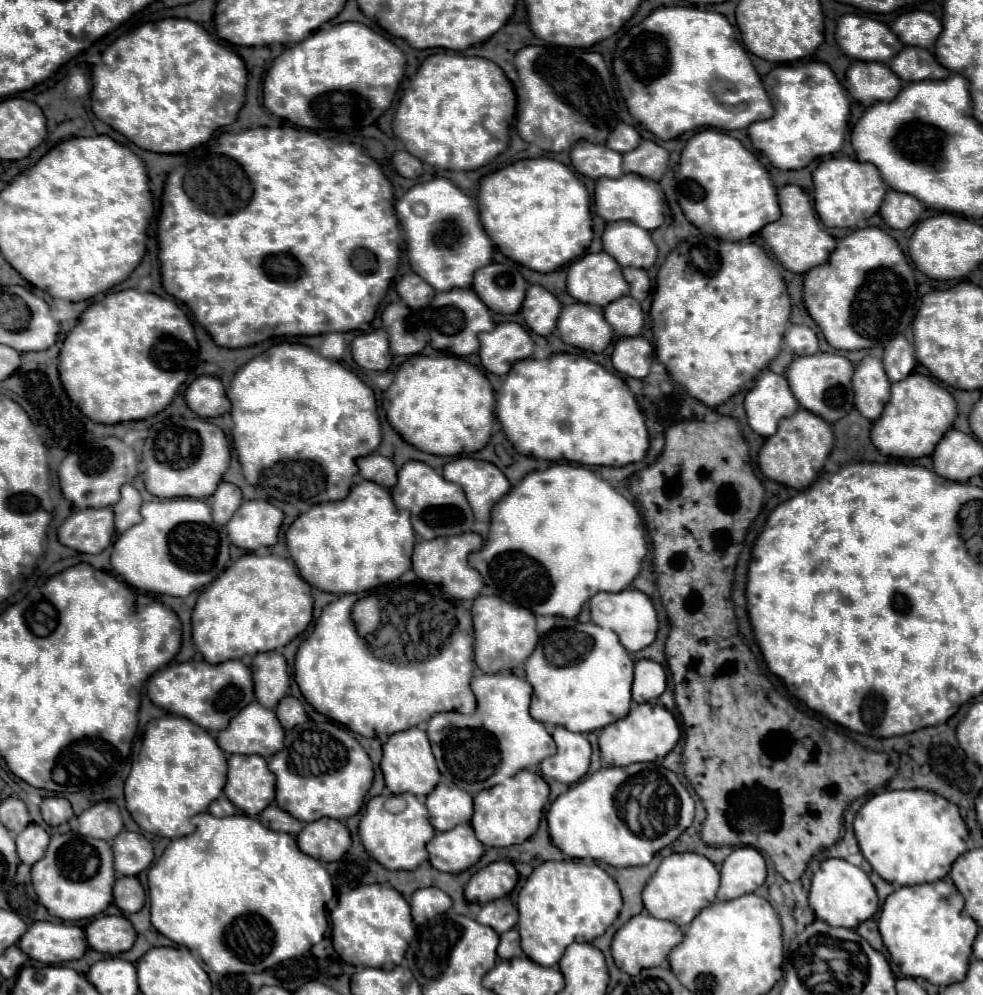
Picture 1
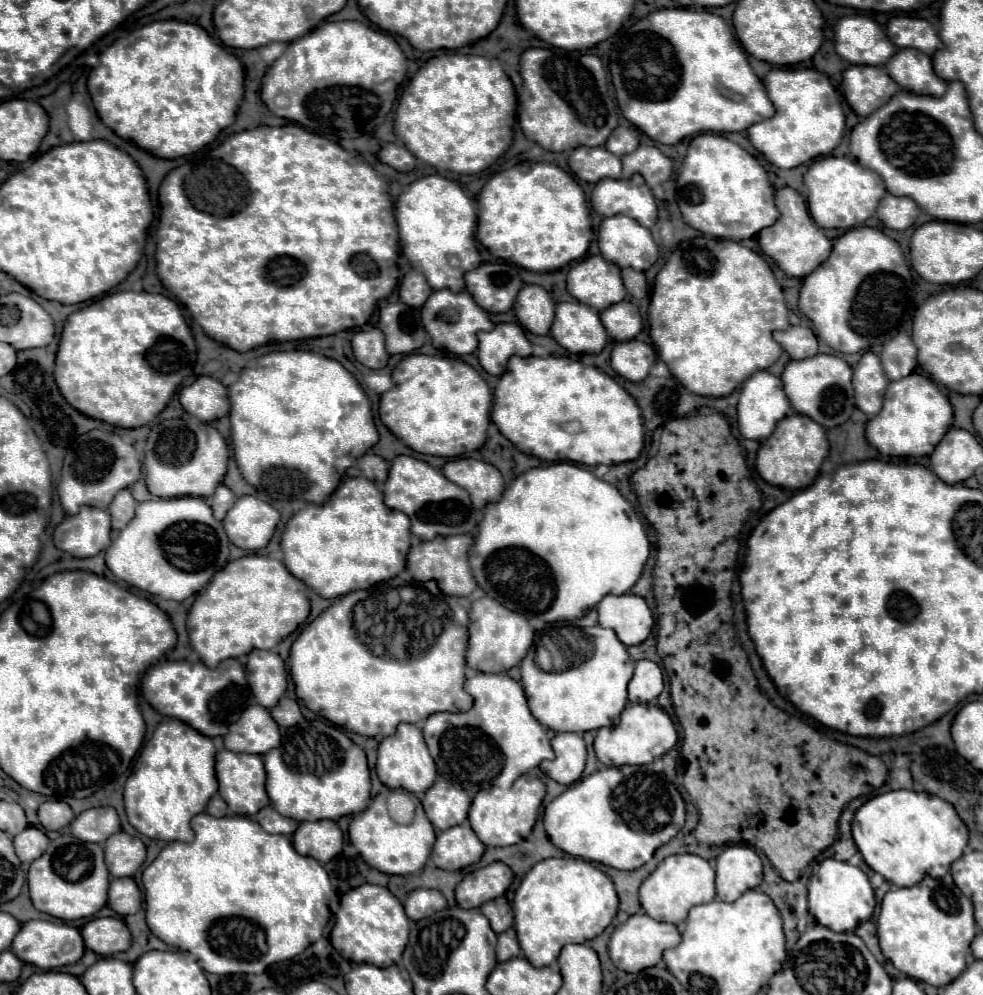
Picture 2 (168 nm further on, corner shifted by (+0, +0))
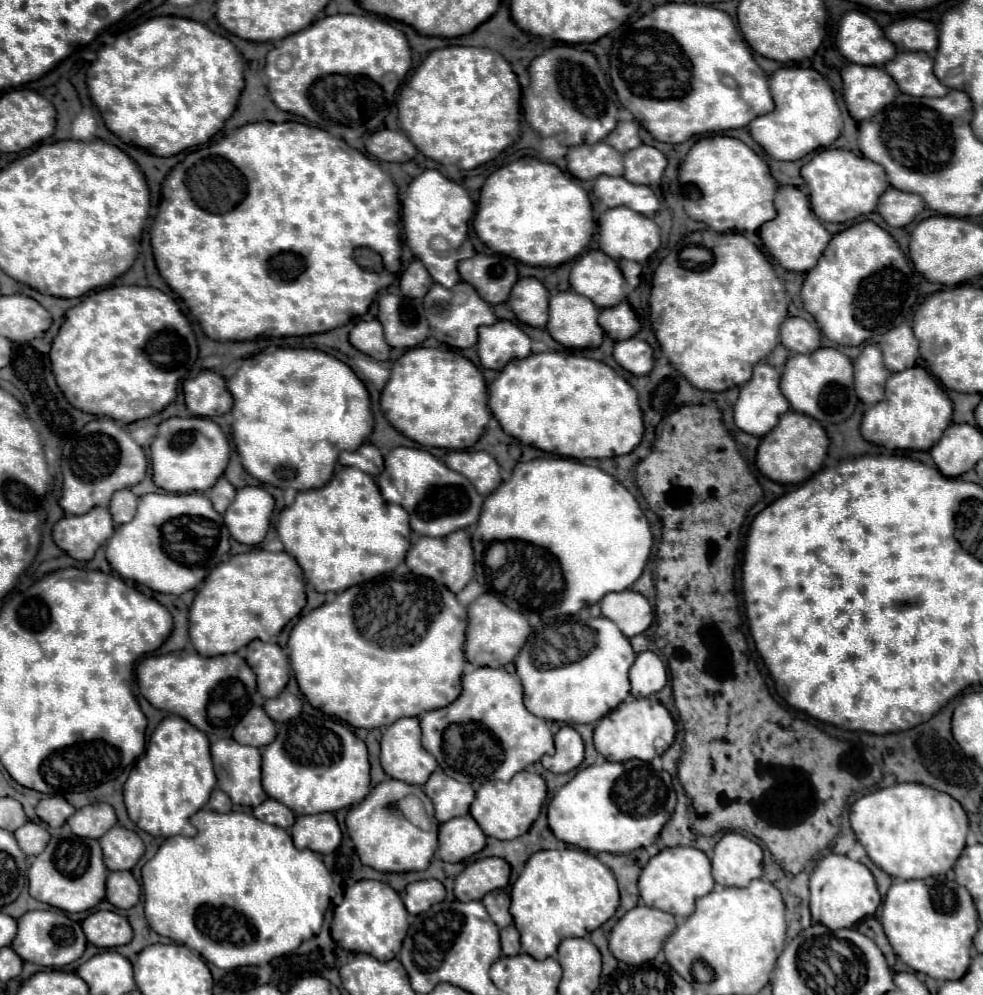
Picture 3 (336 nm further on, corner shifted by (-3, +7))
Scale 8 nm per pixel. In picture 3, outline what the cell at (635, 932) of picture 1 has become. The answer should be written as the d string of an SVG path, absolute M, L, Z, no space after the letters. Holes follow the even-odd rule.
M637 905L631 911L627 911L613 927L609 937L609 949L615 955L615 959L627 965L641 965L643 961L655 959L655 955L661 951L665 939L675 931L675 927L677 923L671 913L665 913L647 905Z

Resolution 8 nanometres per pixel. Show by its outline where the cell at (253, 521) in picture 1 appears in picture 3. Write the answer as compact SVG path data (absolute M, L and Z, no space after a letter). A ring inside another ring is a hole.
M261 487L237 489L235 501L229 505L229 509L223 515L231 537L239 543L245 543L245 545L259 545L263 541L267 529L269 529L273 507L275 507L275 499L265 489L261 489Z

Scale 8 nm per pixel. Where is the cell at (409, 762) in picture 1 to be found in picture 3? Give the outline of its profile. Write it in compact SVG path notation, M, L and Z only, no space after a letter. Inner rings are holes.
M401 717L389 725L381 737L381 767L393 777L411 785L425 785L427 777L437 769L435 757L421 743L421 727L415 717Z

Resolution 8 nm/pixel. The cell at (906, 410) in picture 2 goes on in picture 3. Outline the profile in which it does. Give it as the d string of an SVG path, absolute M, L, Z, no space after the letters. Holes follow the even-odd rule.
M911 367L903 373L893 373L885 385L885 399L865 411L861 421L863 439L883 445L887 449L915 449L929 451L935 441L951 425L953 403L939 383L923 369Z

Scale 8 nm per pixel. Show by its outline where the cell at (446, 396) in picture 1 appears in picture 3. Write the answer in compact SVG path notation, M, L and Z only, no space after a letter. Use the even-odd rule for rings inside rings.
M415 347L399 357L391 369L391 379L381 391L381 409L389 423L405 437L413 439L423 447L445 447L445 449L469 449L483 435L487 421L491 419L487 407L487 385L481 371L461 353L451 348Z

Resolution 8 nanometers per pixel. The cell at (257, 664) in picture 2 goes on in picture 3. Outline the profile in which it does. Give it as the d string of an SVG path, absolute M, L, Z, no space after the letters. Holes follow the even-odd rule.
M251 641L247 645L247 665L257 675L257 689L263 697L277 697L289 681L289 659L277 643Z

